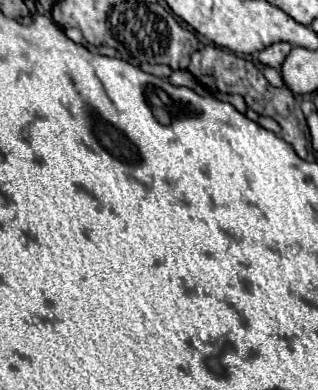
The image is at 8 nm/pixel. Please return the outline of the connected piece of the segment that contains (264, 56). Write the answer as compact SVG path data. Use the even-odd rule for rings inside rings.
M274 43L274 45L266 47L264 51L260 51L258 59L260 59L260 63L264 63L268 67L280 69L280 65L284 63L284 59L290 51L292 51L292 45L288 45L288 43Z

